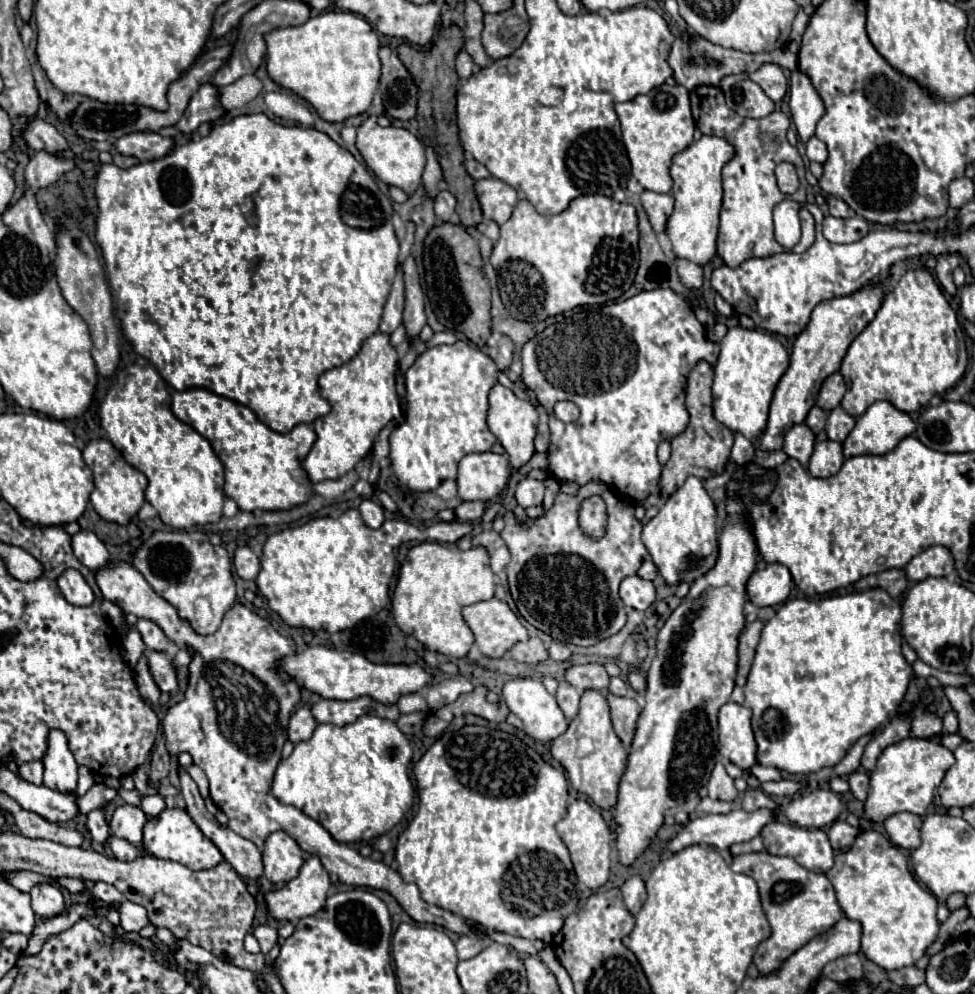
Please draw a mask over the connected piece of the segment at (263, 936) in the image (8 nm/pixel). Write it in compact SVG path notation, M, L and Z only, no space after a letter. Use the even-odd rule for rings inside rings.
M258 926L258 928L254 930L254 936L256 936L256 940L260 942L262 954L268 954L270 948L278 942L278 932L276 932L274 928L270 928L270 926Z

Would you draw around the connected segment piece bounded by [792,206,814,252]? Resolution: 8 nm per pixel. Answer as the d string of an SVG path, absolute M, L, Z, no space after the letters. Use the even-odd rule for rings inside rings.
M804 206L800 208L800 224L802 224L802 240L792 248L792 252L804 252L814 242L814 218Z

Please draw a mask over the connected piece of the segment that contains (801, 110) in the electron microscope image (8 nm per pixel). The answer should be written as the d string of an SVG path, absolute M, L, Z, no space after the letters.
M792 72L790 78L790 112L798 130L798 138L806 144L814 136L814 128L824 114L824 104L802 72Z

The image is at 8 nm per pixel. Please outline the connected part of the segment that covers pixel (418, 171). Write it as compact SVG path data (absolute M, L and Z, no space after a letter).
M370 116L362 126L358 128L358 138L356 138L356 148L360 150L364 162L368 168L386 184L394 184L402 188L406 194L412 194L418 184L422 182L422 172L426 166L426 156L424 156L424 146L422 142L410 134L404 128L382 128L376 124L376 118Z

